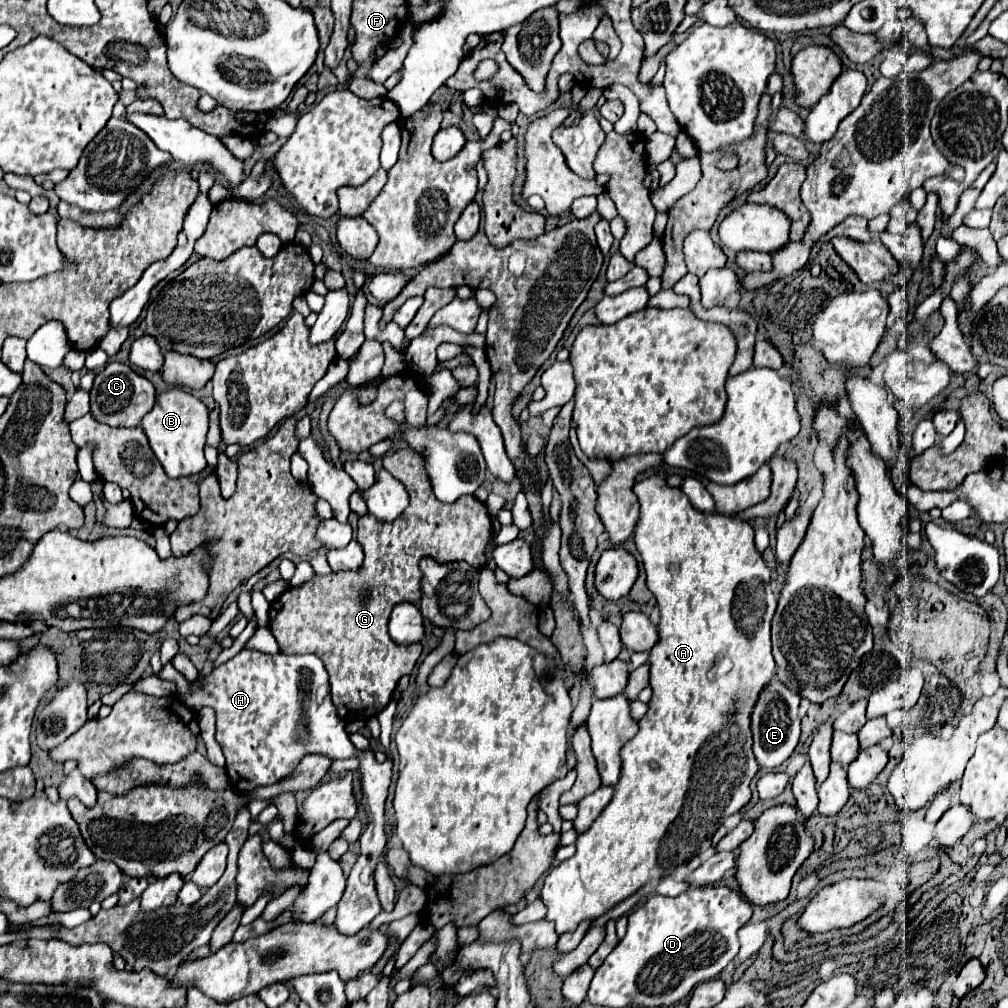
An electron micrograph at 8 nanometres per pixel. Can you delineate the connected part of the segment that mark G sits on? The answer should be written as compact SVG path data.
M404 448L404 450L388 452L384 456L384 468L398 482L404 484L410 496L410 504L394 522L382 522L372 518L370 514L358 520L356 540L362 544L362 550L364 550L364 562L360 570L332 572L326 576L314 574L302 586L288 588L282 594L282 598L278 598L270 606L270 610L276 610L274 620L270 612L270 632L274 634L280 646L280 652L286 652L286 654L312 652L320 656L330 678L332 702L336 706L338 716L344 722L368 720L376 716L380 710L384 710L388 702L392 700L398 680L402 676L410 676L420 658L422 653L420 643L408 644L408 646L396 644L388 634L388 616L392 608L400 602L418 602L422 598L420 560L428 556L436 560L438 564L468 562L470 566L481 569L486 566L486 546L492 538L492 518L488 514L486 504L480 502L476 496L464 496L456 500L452 506L444 506L444 502L438 502L438 498L432 494L432 486L428 486L428 478L424 478L424 466L420 466L420 458L416 458L412 450Z

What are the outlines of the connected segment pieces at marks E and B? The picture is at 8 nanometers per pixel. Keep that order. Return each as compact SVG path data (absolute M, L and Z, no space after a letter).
M774 678L770 686L764 688L752 712L752 734L754 734L754 756L760 768L772 770L790 758L800 738L800 718L798 718L800 696L792 694L786 686L780 686L780 680Z
M172 388L156 396L154 408L142 418L142 430L148 436L154 456L160 460L164 472L170 478L182 478L200 474L206 468L204 442L208 432L208 408L196 396L182 388Z

